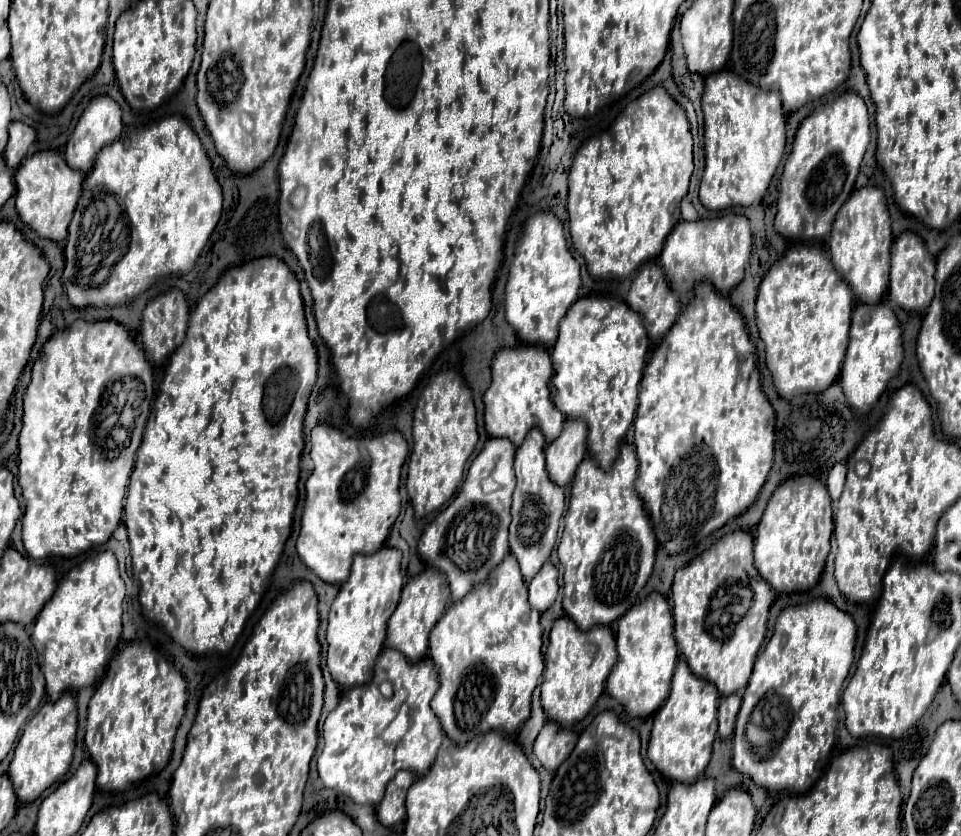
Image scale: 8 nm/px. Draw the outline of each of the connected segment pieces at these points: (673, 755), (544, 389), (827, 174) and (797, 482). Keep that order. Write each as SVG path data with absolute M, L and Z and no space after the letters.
M679 659L671 681L671 693L665 705L653 717L653 729L649 739L649 759L663 775L673 781L693 783L705 771L711 757L711 745L717 737L717 701L719 691L715 689L715 685L695 677L687 663Z
M517 345L499 349L491 363L491 385L483 397L485 403L485 429L491 437L507 437L519 447L529 429L537 427L551 443L559 437L565 417L555 409L551 401L551 357L545 347L539 345Z
M847 91L841 97L833 99L831 103L819 105L813 109L811 115L807 115L795 135L793 151L787 157L783 175L781 175L781 191L777 201L777 215L775 215L775 229L779 235L789 239L823 239L829 235L835 213L845 203L845 199L851 195L855 187L855 179L863 161L863 155L869 145L869 115L867 105L855 91Z
M791 477L783 481L769 499L769 505L755 529L755 567L777 591L805 591L819 581L831 549L833 507L825 483L817 477Z

